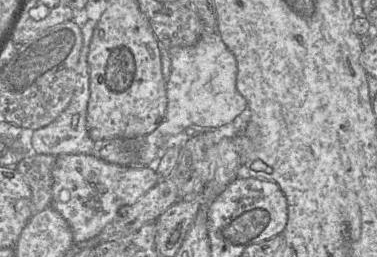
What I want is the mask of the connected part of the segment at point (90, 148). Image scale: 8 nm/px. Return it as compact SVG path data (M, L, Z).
M88 20L81 28L83 43L77 66L77 82L72 99L68 106L53 122L33 132L32 147L35 153L53 156L65 154L97 155L99 153L99 146L104 144L95 143L90 138L86 127L87 107L90 98L88 52L96 24L97 21Z

